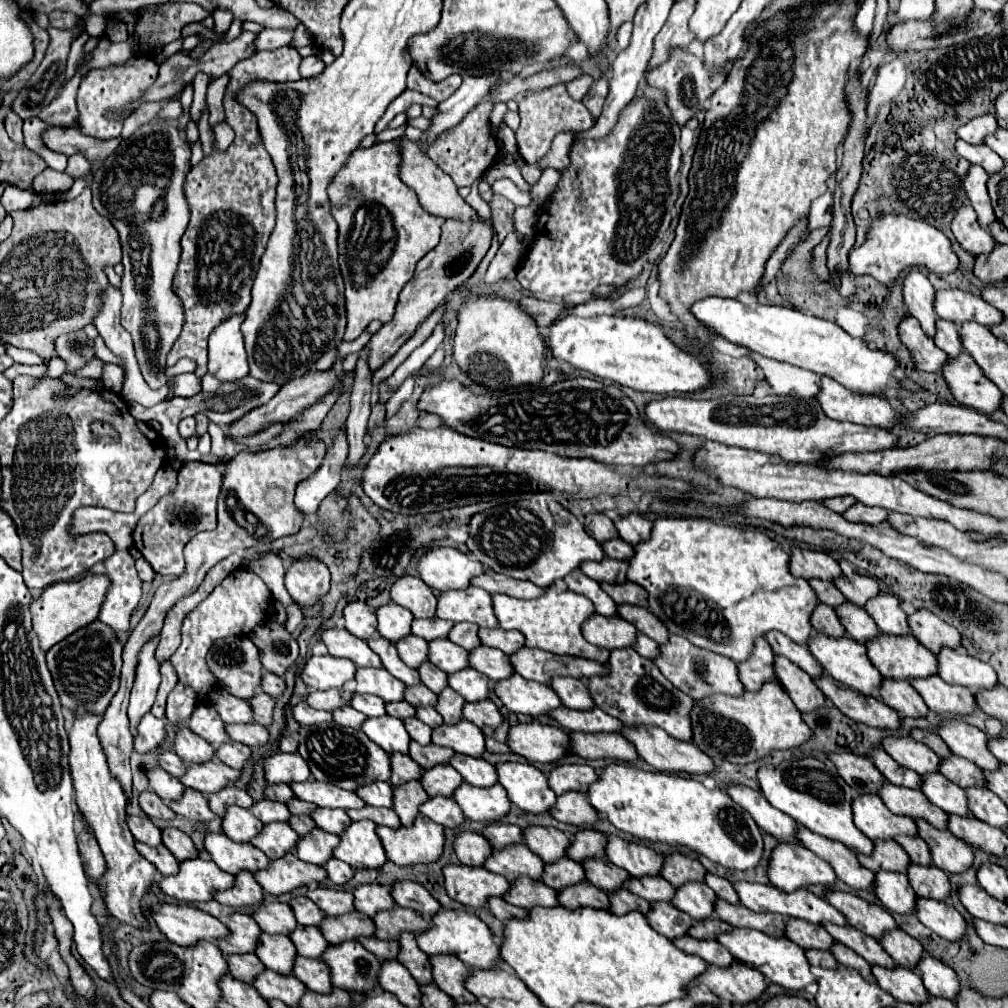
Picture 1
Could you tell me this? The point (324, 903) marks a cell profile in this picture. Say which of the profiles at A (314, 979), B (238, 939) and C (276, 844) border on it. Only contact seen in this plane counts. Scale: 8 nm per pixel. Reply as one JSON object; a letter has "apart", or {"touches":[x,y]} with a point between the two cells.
{"A":"apart","B":"apart","C":"apart"}

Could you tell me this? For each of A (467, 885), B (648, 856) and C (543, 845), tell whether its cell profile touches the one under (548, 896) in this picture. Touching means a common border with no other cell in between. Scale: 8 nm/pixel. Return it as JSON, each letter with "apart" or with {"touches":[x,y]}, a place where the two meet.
{"A":{"touches":[508,890]},"B":"apart","C":"apart"}

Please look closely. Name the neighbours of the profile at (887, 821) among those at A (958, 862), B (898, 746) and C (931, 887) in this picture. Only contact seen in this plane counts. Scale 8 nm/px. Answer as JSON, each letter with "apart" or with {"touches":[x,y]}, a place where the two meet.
{"A":{"touches":[916,827]},"B":"apart","C":"apart"}

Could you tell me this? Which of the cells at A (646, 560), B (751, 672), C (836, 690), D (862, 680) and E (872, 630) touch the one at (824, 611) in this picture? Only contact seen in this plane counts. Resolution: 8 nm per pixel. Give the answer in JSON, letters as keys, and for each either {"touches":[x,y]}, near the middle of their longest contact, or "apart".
{"A":{"touches":[811,617]},"B":"apart","C":"apart","D":{"touches":[830,635]},"E":{"touches":[840,622]}}

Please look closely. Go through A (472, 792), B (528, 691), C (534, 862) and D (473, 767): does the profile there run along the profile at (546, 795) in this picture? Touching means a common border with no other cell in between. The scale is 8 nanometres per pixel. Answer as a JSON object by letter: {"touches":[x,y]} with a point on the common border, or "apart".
{"A":{"touches":[506,791]},"B":"apart","C":"apart","D":{"touches":[496,774]}}

